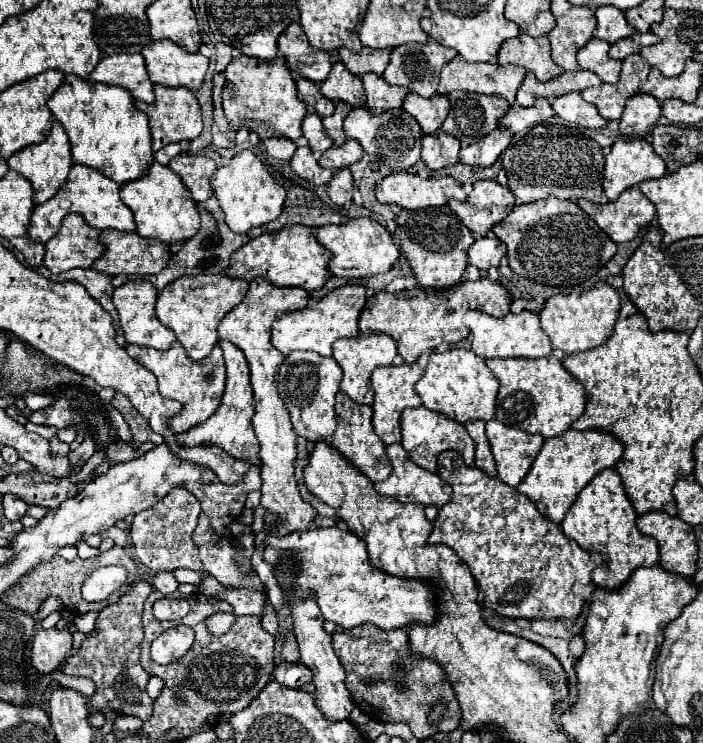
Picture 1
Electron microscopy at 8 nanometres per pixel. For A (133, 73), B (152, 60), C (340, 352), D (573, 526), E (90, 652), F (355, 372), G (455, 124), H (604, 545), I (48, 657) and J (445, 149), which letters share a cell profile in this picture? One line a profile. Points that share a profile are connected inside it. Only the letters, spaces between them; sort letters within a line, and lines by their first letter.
A
B
C F
D H
E
G
I
J

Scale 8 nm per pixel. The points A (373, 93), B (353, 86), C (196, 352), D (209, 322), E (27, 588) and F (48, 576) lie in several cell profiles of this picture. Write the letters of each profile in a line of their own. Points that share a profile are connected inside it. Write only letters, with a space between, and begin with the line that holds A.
A
B
C D
E F

